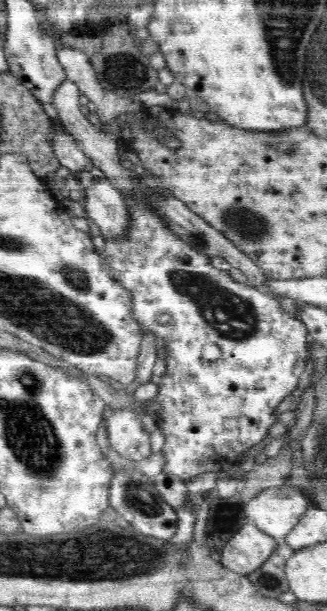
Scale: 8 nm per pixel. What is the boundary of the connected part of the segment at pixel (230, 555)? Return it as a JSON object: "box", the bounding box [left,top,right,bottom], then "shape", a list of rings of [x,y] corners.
{"box":[221,520,279,576],"shape":[[[246,520],[242,529],[223,547],[221,564],[230,571],[246,576],[270,557],[279,541],[264,533],[254,522]]]}

